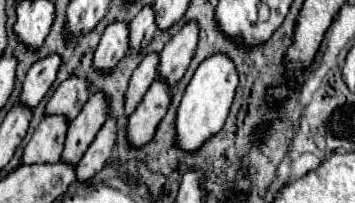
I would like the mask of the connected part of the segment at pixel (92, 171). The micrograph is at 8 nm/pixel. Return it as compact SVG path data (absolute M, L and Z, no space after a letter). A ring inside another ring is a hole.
M108 117L108 121L104 123L104 127L98 131L94 143L88 147L86 155L82 157L82 161L76 165L76 179L80 183L92 179L98 171L104 169L106 161L112 155L112 147L116 141L116 123L112 117Z

